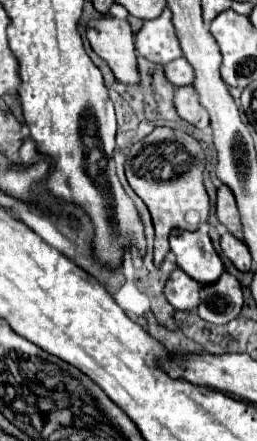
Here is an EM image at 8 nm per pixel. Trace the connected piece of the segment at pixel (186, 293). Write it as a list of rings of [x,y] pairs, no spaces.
[[[175,268],[163,292],[175,310],[195,310],[199,306],[199,288],[199,282],[189,278],[181,268]]]

